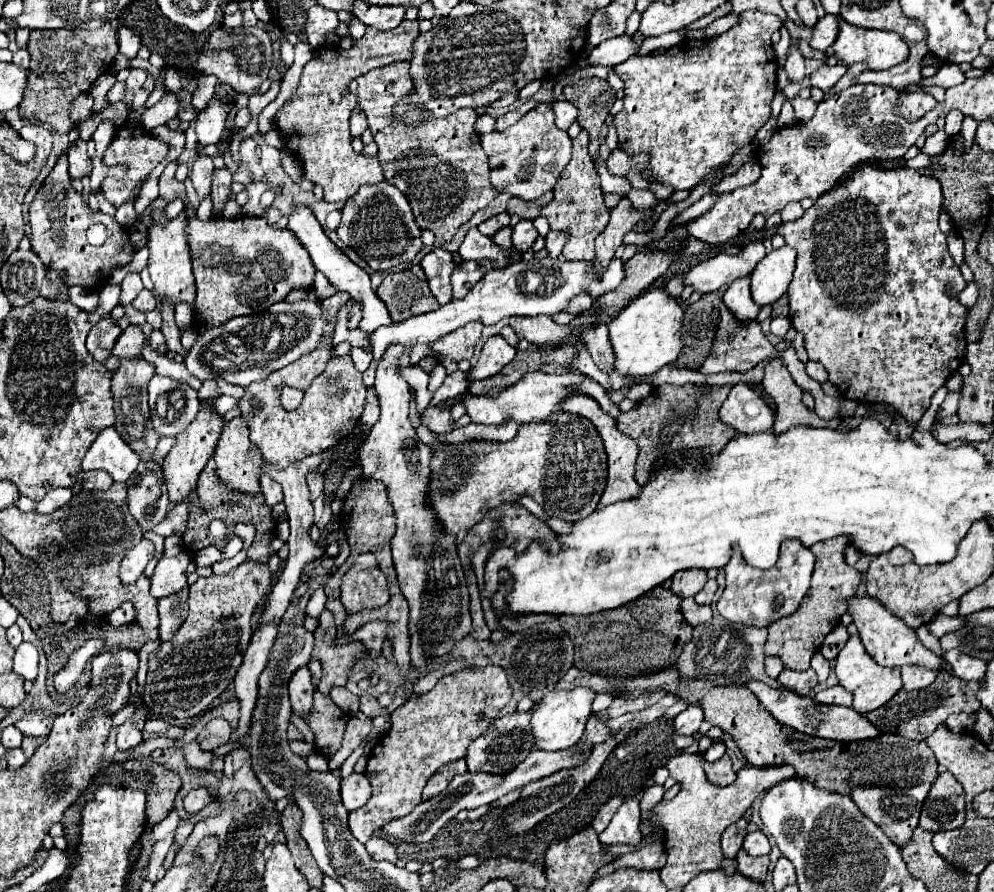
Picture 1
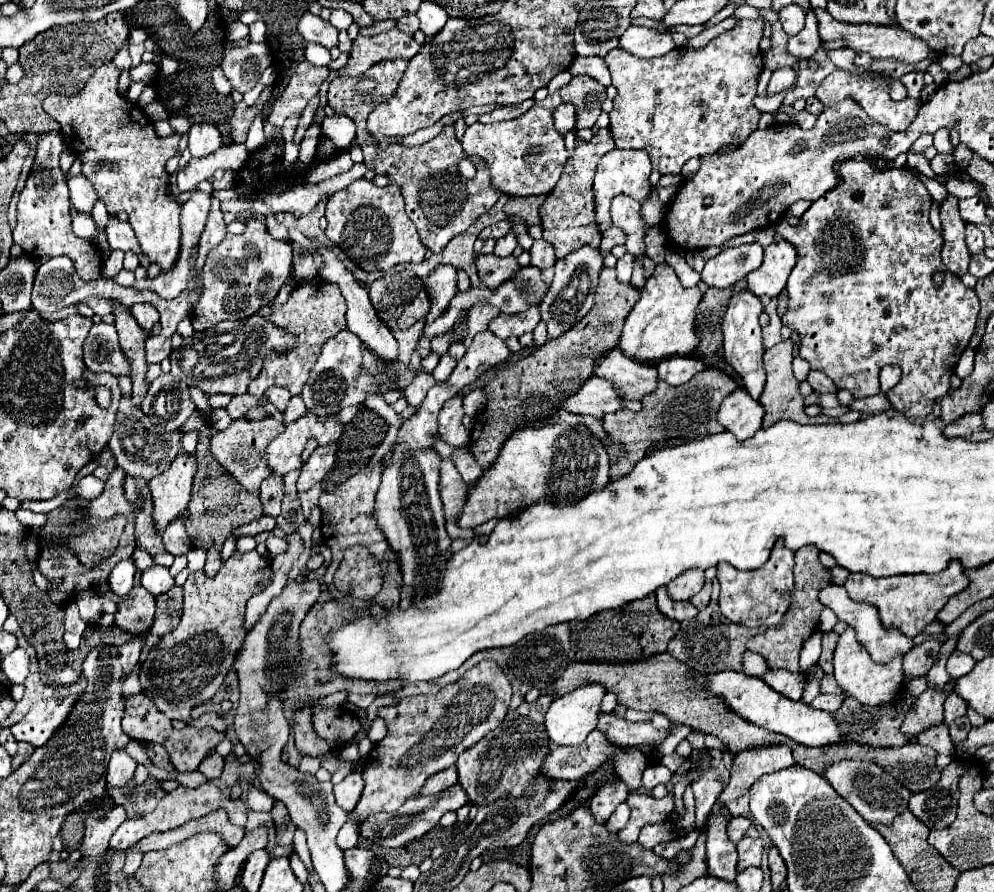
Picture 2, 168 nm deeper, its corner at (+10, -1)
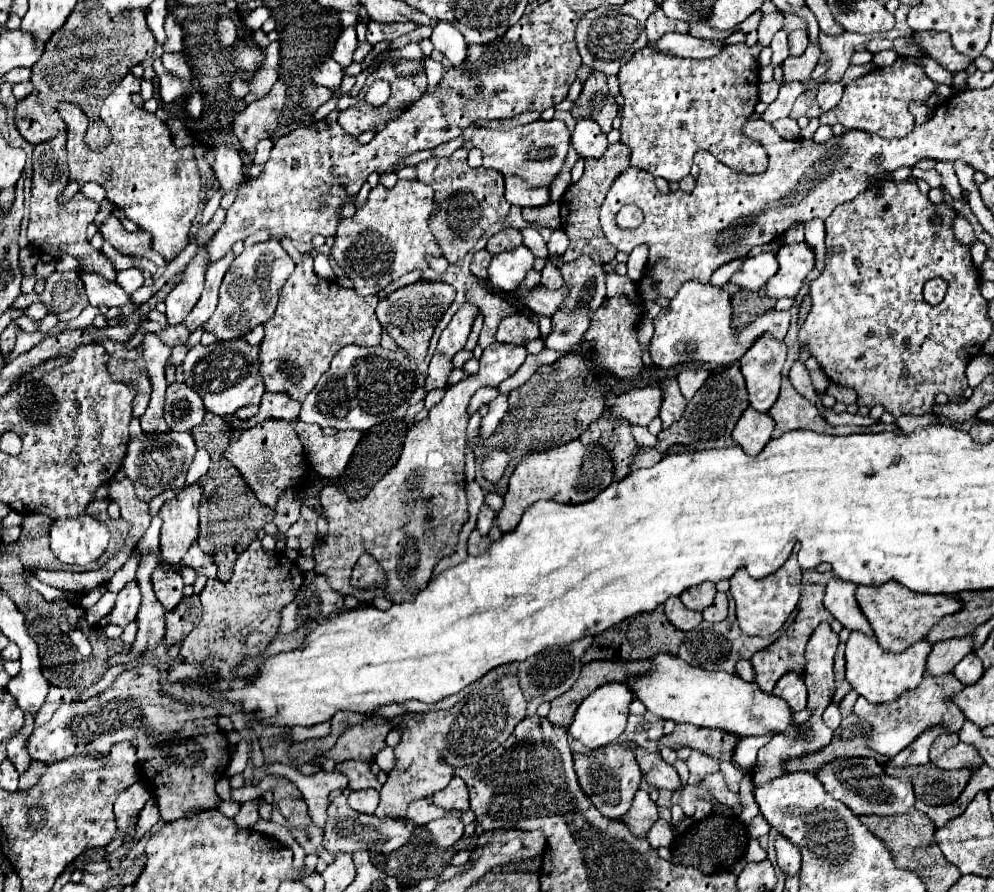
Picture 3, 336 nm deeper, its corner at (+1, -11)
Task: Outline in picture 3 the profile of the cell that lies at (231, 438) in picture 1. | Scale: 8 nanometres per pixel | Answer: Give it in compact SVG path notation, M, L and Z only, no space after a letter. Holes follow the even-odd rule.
M265 420L243 430L239 440L227 446L225 458L241 472L259 502L269 508L275 508L275 502L285 488L299 488L309 472L309 462L303 458L303 446L299 436L293 432L293 422L285 420Z

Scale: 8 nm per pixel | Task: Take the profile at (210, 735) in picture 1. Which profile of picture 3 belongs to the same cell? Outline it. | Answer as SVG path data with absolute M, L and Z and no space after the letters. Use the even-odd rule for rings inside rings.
M139 666L135 670L123 672L105 692L89 698L87 702L61 704L45 726L33 730L27 748L33 760L53 764L75 754L107 754L109 748L121 740L133 742L137 748L141 778L145 782L149 780L149 790L157 796L161 818L165 822L173 822L183 818L189 810L213 810L221 804L221 798L215 794L215 782L225 776L231 756L225 734L215 726L215 718L217 712L211 706L185 706L165 696L159 686L159 670L155 666Z

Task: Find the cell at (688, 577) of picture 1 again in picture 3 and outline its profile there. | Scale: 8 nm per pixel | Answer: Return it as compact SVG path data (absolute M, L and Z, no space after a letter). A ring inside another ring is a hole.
M703 582L697 586L691 586L689 590L685 590L679 598L681 602L689 608L689 610L705 610L709 604L713 604L715 598L715 584L713 582Z

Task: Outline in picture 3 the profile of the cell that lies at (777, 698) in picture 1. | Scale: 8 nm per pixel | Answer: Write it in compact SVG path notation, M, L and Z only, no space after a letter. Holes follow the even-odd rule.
M657 654L653 658L653 670L641 678L629 678L635 696L647 706L647 710L663 720L695 724L703 728L719 728L735 736L805 736L807 728L793 720L793 712L785 700L765 694L755 682L745 682L735 674L709 672L685 664L671 654Z

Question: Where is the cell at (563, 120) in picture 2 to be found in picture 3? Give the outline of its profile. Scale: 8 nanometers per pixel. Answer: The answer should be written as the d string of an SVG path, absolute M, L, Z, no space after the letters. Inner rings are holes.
M577 120L575 130L571 134L571 142L581 158L597 158L605 148L609 146L607 134L597 128L597 122L593 120Z

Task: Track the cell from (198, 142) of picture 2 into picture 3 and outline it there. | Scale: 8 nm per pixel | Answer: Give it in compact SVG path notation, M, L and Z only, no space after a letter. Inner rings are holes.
M219 144L213 148L215 152L215 162L213 162L213 172L221 184L221 190L231 190L235 186L241 184L243 180L243 162L237 150L233 150L231 146Z

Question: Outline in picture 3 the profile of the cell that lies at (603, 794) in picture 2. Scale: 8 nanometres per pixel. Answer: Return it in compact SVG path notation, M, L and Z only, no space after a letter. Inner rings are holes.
M615 744L607 746L605 750L597 750L591 756L575 754L573 760L579 784L583 792L591 798L591 802L597 806L597 810L607 818L621 818L631 808L631 800L641 784L641 772L633 752L627 750L623 744Z

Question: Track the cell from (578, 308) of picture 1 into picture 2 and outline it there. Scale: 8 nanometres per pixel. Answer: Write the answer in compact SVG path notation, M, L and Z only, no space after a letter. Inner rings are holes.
M582 246L574 254L568 254L566 258L558 260L554 266L554 280L548 288L548 294L540 302L542 320L548 328L550 338L558 338L564 332L568 332L572 326L576 326L594 306L594 292L598 286L598 276L602 270L602 254L600 250L592 246Z

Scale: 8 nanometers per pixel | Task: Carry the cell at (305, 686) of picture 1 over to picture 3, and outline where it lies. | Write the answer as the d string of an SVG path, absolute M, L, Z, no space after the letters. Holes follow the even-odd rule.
M345 760L337 762L335 770L349 778L349 790L363 790L363 788L381 788L375 774L369 770L367 762L361 760Z

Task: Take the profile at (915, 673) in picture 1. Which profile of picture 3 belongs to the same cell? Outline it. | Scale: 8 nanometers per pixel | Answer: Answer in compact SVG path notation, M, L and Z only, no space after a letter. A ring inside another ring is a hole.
M971 636L965 638L953 638L953 640L943 640L937 642L931 650L931 654L927 656L927 672L931 676L943 676L949 674L955 664L965 656L973 652L971 646Z

